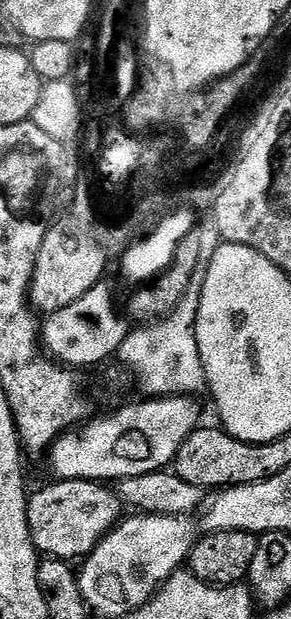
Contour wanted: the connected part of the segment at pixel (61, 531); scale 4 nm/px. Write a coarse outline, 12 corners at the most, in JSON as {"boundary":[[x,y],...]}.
{"boundary":[[90,479],[51,481],[27,501],[35,548],[90,555],[125,515]]}

